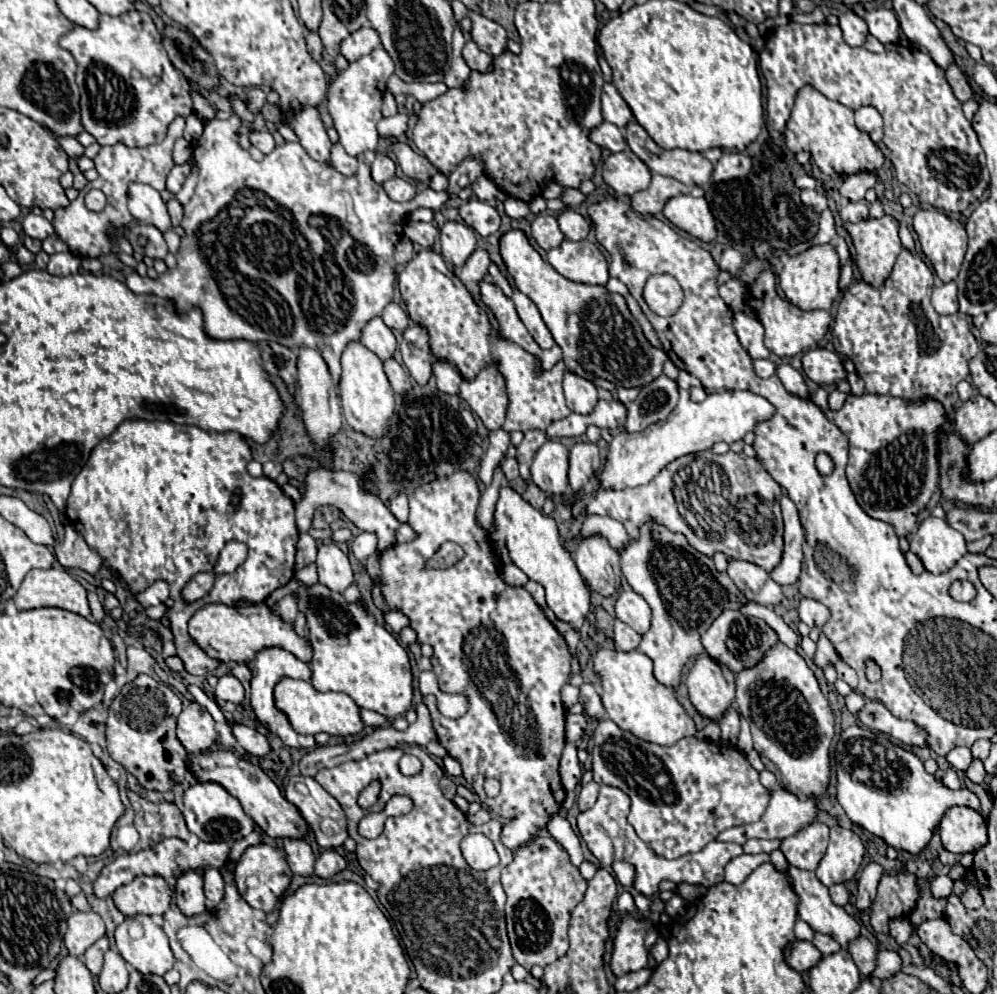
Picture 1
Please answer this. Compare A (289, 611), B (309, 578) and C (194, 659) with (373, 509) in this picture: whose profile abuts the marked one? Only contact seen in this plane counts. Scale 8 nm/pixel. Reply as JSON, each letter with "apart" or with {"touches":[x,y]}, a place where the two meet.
{"A":"apart","B":"apart","C":{"touches":[294,519]}}

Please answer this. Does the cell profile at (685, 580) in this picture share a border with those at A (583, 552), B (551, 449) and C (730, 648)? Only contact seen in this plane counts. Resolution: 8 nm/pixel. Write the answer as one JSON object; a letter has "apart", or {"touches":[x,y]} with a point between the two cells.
{"A":{"touches":[620,564]},"B":"apart","C":{"touches":[711,624]}}

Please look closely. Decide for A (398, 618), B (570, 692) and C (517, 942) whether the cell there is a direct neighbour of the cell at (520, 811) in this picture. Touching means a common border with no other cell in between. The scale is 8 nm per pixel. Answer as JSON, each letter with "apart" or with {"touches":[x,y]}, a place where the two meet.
{"A":{"touches":[406,615]},"B":{"touches":[560,695]},"C":{"touches":[527,842]}}

